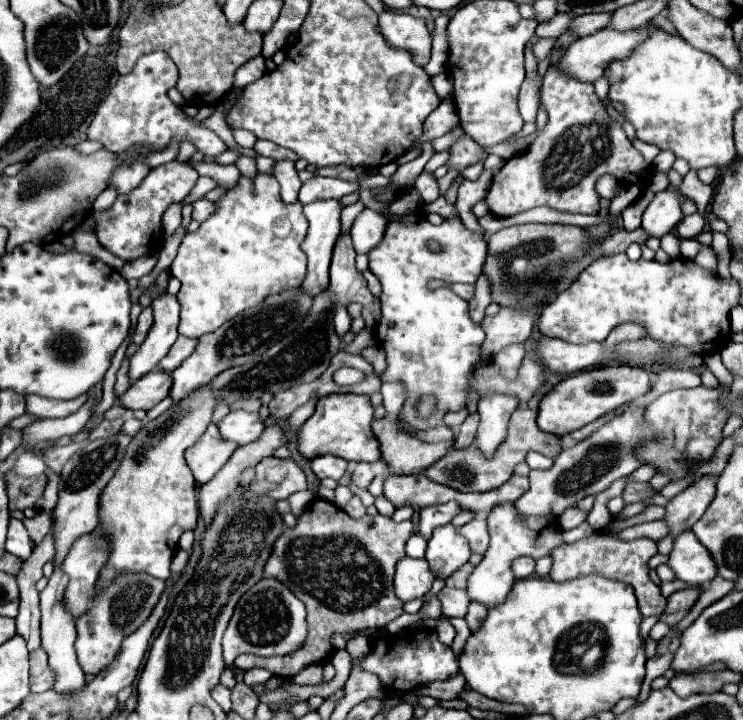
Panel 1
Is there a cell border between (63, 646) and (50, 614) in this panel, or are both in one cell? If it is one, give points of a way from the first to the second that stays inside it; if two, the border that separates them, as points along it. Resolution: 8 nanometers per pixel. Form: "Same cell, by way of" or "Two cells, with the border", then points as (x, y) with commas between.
Same cell, by way of (57, 629)

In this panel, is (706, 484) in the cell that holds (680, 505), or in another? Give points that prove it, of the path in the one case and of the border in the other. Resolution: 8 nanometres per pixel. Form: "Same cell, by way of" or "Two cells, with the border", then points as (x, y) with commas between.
Same cell, by way of (695, 497)

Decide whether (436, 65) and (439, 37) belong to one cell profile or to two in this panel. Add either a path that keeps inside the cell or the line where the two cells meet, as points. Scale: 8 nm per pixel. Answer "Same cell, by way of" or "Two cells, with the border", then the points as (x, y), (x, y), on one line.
Same cell, by way of (435, 51)

